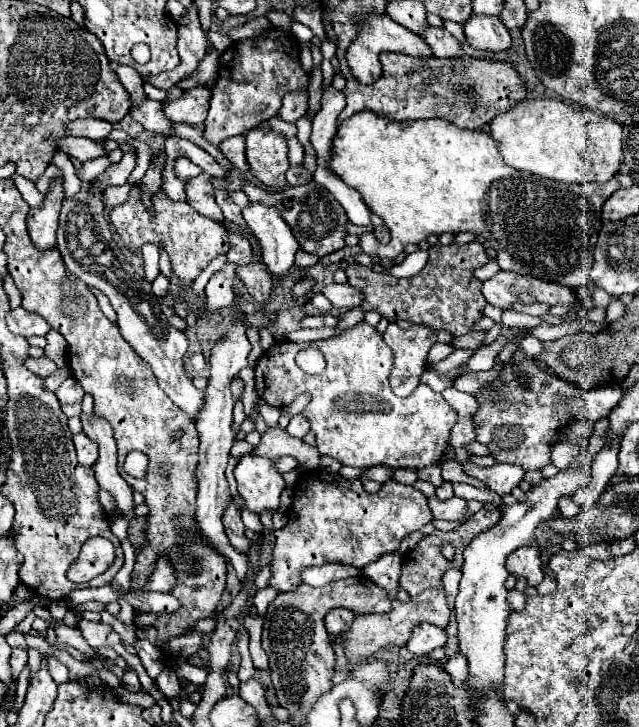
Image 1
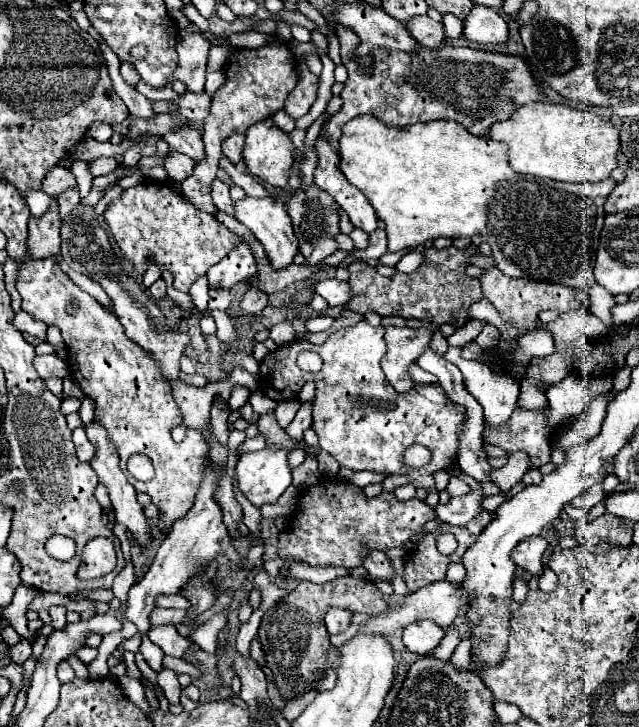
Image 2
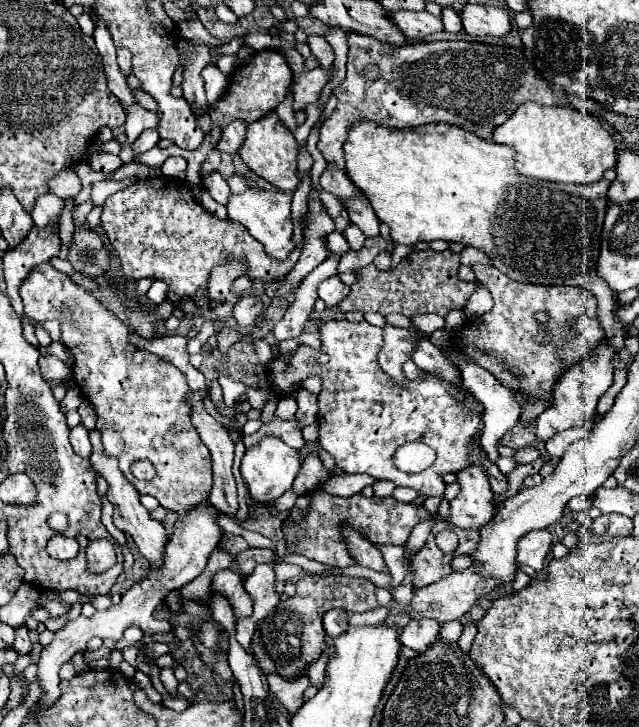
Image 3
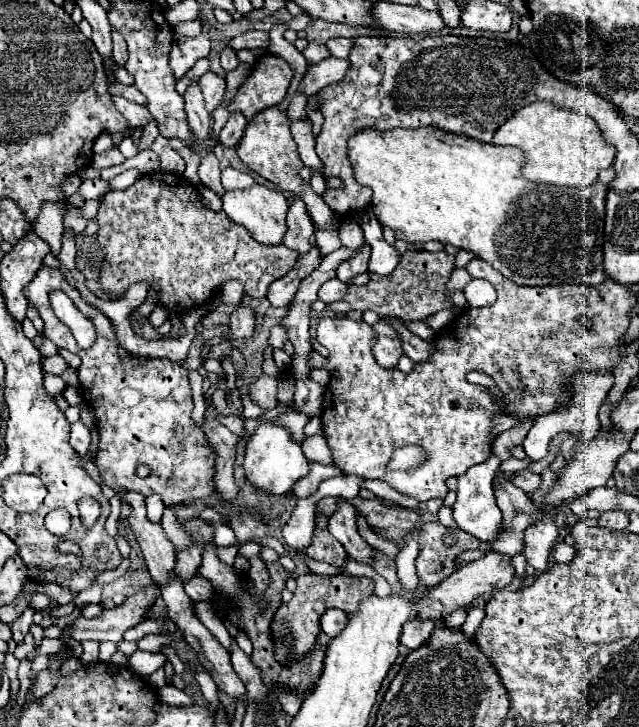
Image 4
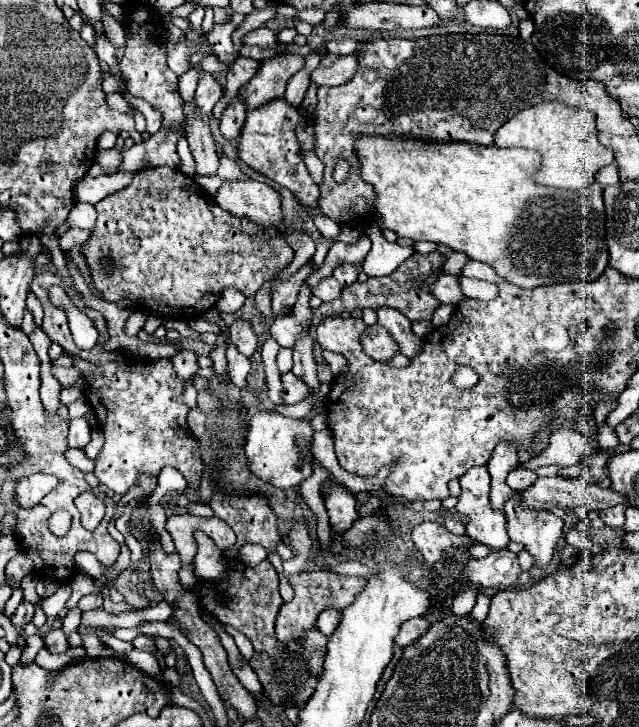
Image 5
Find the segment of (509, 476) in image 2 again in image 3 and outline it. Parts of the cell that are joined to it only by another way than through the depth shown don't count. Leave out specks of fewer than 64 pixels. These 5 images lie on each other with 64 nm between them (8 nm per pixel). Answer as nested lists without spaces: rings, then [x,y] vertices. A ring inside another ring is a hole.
[[[522,448],[522,450],[516,450],[514,460],[516,460],[516,464],[534,462],[534,460],[538,460],[538,450],[536,450],[536,448]]]

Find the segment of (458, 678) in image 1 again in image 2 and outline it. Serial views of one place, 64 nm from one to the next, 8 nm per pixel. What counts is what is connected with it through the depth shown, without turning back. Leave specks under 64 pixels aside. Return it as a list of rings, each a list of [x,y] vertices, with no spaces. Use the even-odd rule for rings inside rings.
[[[466,636],[466,638],[460,640],[460,644],[458,644],[458,648],[454,650],[450,662],[452,662],[452,666],[454,666],[456,670],[468,670],[468,668],[472,668],[472,658],[470,658],[470,636]]]

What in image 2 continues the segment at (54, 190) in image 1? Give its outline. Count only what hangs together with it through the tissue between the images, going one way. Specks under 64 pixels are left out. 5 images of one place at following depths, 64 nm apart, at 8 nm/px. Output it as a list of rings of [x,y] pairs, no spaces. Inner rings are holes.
[[[54,200],[50,208],[40,216],[30,216],[28,220],[28,252],[34,258],[48,258],[58,256],[58,244],[60,244],[60,214],[58,214],[58,202]]]

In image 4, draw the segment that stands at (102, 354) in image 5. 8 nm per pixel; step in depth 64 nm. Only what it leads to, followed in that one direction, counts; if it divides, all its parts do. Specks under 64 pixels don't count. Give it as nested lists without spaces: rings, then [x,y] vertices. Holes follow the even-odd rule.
[[[42,266],[40,272],[36,272],[34,280],[26,284],[24,296],[44,320],[44,334],[56,346],[78,354],[82,360],[76,372],[82,386],[82,396],[94,408],[98,418],[100,450],[96,466],[100,468],[104,484],[116,492],[132,490],[144,496],[158,494],[166,506],[208,498],[214,490],[214,454],[208,448],[202,430],[194,424],[190,416],[194,406],[188,372],[170,360],[142,358],[126,352],[116,340],[114,324],[96,306],[88,304],[56,268]],[[54,290],[62,290],[76,304],[76,308],[94,324],[96,342],[90,348],[80,348],[70,328],[56,318],[50,306],[50,292]],[[140,464],[148,464],[152,468],[152,474],[148,478],[138,478],[134,474],[136,466]]]

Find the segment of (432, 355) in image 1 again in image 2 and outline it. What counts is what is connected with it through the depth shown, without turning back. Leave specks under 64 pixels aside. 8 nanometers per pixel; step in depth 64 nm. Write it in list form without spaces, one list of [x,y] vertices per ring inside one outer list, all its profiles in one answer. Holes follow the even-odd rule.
[[[440,331],[433,334],[432,340],[430,342],[430,348],[438,355],[444,356],[448,350],[447,339],[442,335]]]

